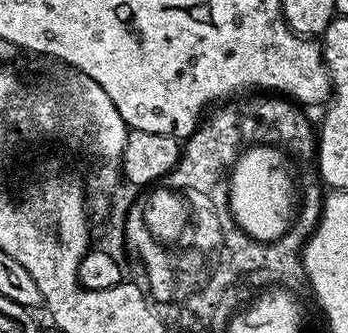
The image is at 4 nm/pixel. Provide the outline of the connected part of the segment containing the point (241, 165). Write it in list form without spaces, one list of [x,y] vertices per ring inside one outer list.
[[[275,144],[250,145],[238,156],[230,171],[230,212],[237,226],[258,242],[277,241],[292,225],[292,179],[281,151]]]

